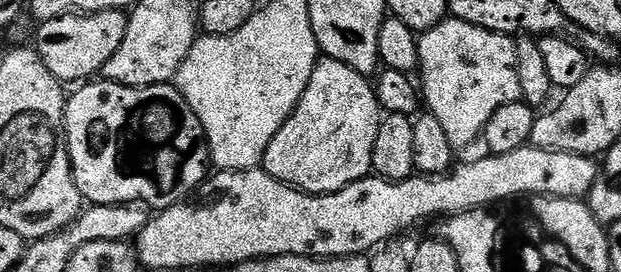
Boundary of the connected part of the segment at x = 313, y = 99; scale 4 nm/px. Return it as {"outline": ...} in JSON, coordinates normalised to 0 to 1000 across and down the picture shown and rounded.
{"outline":[[[512,217],[488,360],[430,537],[425,629],[501,721],[552,699],[601,632],[604,493],[615,423],[602,313],[589,283],[544,221]]]}

